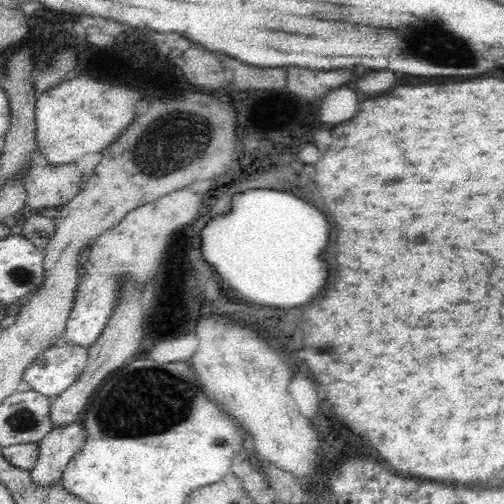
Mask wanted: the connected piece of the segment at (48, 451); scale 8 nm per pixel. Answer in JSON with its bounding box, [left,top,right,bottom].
[29,422,85,488]

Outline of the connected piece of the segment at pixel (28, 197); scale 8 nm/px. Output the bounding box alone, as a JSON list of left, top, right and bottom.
[23,163,83,209]

